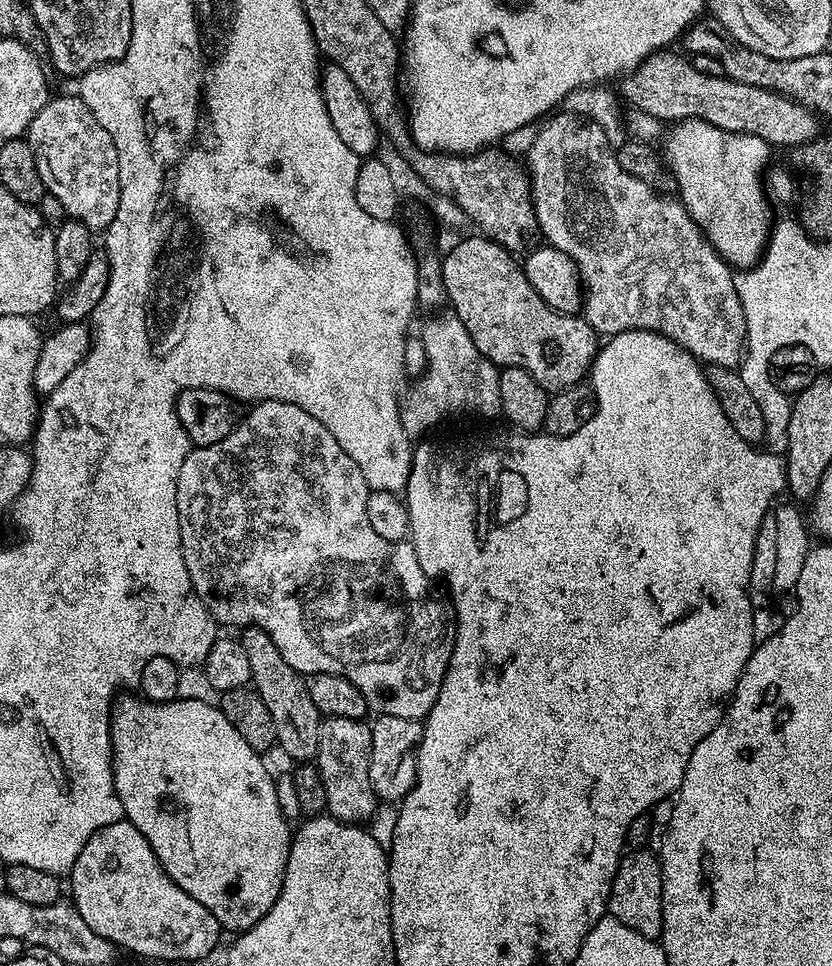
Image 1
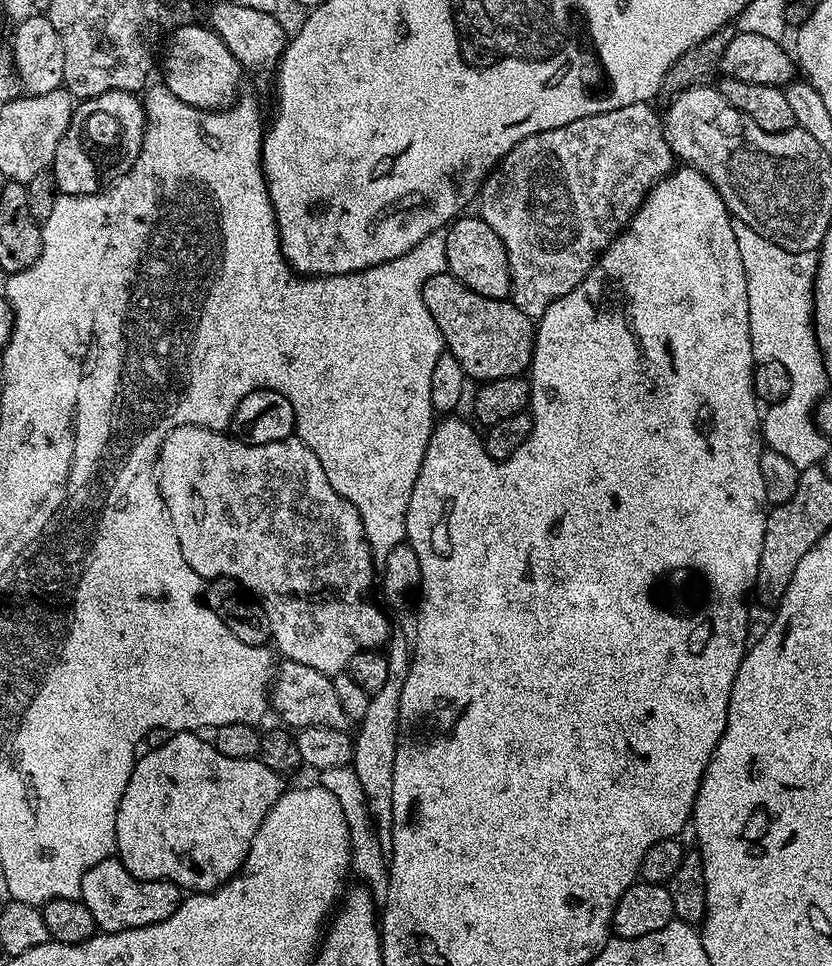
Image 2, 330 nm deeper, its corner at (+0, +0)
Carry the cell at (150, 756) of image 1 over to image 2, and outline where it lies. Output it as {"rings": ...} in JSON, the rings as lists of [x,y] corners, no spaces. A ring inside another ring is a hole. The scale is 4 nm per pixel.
{"rings":[[[177,732],[172,734],[164,746],[157,749],[147,749],[137,759],[134,770],[130,774],[130,782],[126,782],[126,794],[122,794],[122,802],[116,811],[116,850],[115,855],[124,863],[126,870],[139,880],[169,880],[171,884],[177,884],[181,890],[193,892],[215,892],[225,882],[239,872],[244,864],[246,854],[252,845],[254,834],[258,834],[258,826],[266,818],[266,814],[278,802],[278,798],[286,791],[281,773],[270,770],[260,759],[239,760],[238,758],[226,758],[216,749],[215,743],[203,740],[203,735],[194,732]]]}

